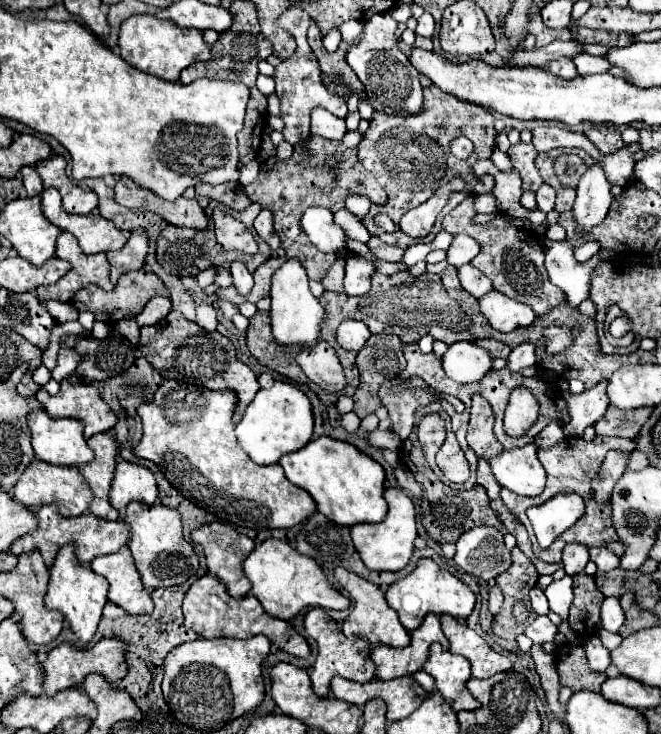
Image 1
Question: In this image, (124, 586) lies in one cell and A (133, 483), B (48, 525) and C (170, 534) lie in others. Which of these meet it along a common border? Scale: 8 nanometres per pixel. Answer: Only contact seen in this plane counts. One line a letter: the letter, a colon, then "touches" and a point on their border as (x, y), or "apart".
A: apart
B: touches (107, 553)
C: touches (137, 568)

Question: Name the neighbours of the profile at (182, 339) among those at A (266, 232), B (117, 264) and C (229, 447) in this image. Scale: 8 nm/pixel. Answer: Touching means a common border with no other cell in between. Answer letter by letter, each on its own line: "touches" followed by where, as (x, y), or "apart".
A: apart
B: apart
C: touches (212, 390)

